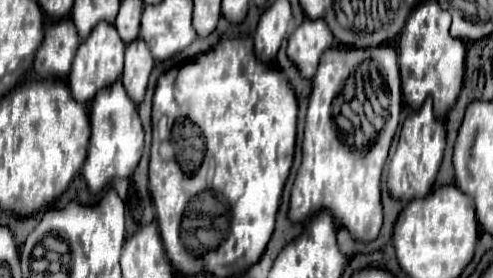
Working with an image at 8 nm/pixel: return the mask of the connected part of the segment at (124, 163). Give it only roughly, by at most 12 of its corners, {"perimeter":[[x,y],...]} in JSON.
{"perimeter":[[122,81],[90,103],[82,167],[96,195],[134,173],[144,143]]}

